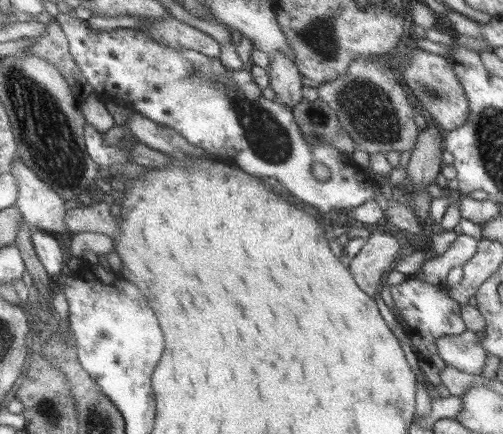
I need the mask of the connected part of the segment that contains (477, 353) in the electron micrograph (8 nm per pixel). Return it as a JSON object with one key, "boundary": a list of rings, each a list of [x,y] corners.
{"boundary":[[[468,329],[467,333],[460,334],[441,337],[435,341],[437,354],[447,366],[481,375],[481,369],[487,359],[487,351],[481,346],[481,341],[474,331]]]}

